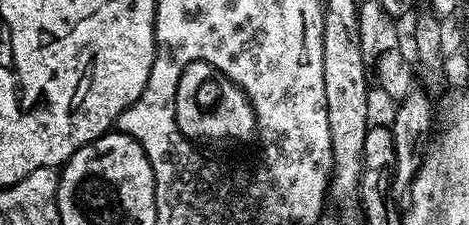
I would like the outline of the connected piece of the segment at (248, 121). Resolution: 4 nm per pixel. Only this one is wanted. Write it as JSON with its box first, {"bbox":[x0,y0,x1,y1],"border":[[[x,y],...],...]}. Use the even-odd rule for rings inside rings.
{"bbox":[174,62,256,140],"border":[[[192,62],[183,67],[174,84],[176,122],[187,140],[242,140],[256,132],[254,111],[250,100],[226,76],[204,62]]]}

